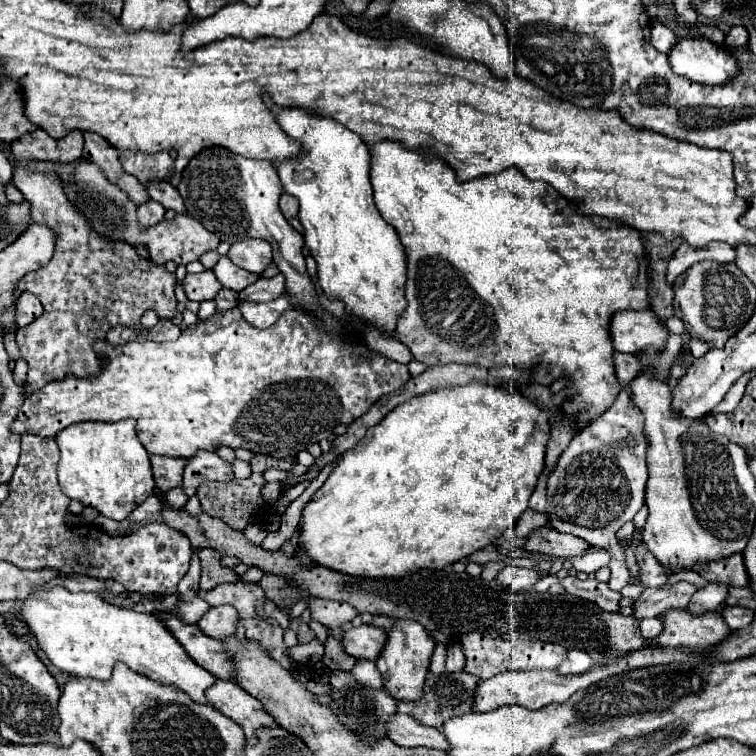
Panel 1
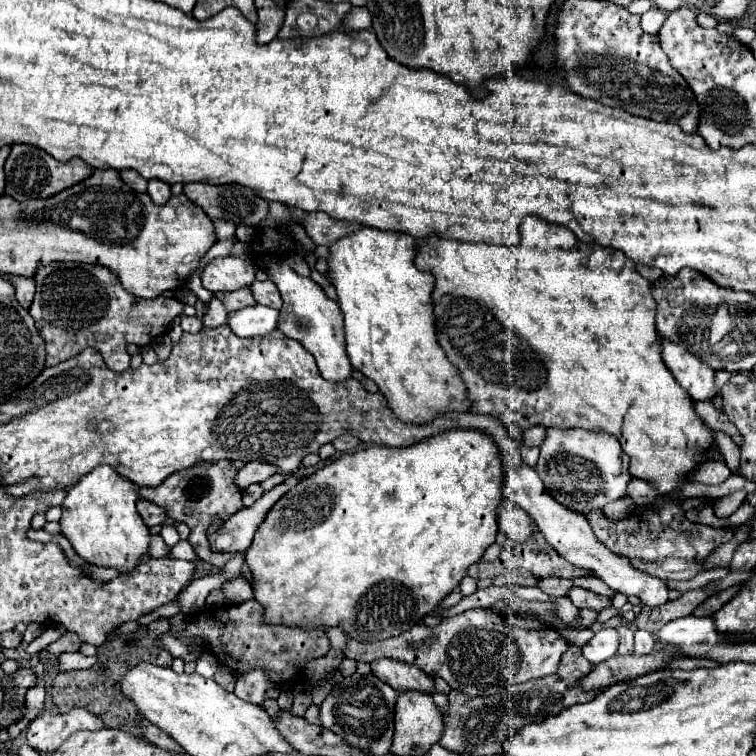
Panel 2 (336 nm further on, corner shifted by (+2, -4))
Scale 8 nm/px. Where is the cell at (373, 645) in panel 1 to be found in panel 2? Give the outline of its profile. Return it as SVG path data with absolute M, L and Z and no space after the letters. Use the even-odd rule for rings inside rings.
M375 659L371 663L371 673L383 683L391 685L395 691L417 689L433 693L433 679L421 671L417 665L397 661L397 659Z

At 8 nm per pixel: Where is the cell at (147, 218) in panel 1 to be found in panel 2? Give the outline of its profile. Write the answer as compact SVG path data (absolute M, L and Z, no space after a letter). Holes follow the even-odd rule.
M149 181L149 189L147 189L149 197L157 203L157 205L165 205L171 197L171 187L167 183L159 183L159 181Z

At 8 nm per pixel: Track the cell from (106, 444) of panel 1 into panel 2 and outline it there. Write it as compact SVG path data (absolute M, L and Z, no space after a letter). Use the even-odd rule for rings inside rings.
M99 465L67 489L67 497L61 505L61 509L63 509L63 515L59 521L61 533L69 539L73 549L87 563L101 565L101 567L115 567L121 573L127 573L137 567L139 557L143 553L147 553L147 547L149 547L149 529L143 523L141 515L137 513L137 501L139 501L139 495L137 495L137 485L133 481L119 475L115 471L115 467L111 467L111 465Z

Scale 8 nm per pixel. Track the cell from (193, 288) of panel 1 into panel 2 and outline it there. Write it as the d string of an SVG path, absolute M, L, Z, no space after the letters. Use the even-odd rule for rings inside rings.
M243 287L237 291L227 291L227 293L215 293L215 297L225 303L227 311L237 311L237 309L243 309L243 307L249 307L251 303L255 303L249 287Z

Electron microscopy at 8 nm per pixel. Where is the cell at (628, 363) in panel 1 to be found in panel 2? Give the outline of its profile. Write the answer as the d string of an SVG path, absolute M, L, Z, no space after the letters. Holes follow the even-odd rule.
M693 401L693 407L695 407L695 413L701 417L701 421L707 425L707 427L711 427L713 431L725 431L725 433L729 433L731 435L731 439L739 445L739 435L735 435L735 427L731 427L731 423L729 423L729 419L723 415L723 413L719 413L713 405L711 405L711 401Z

